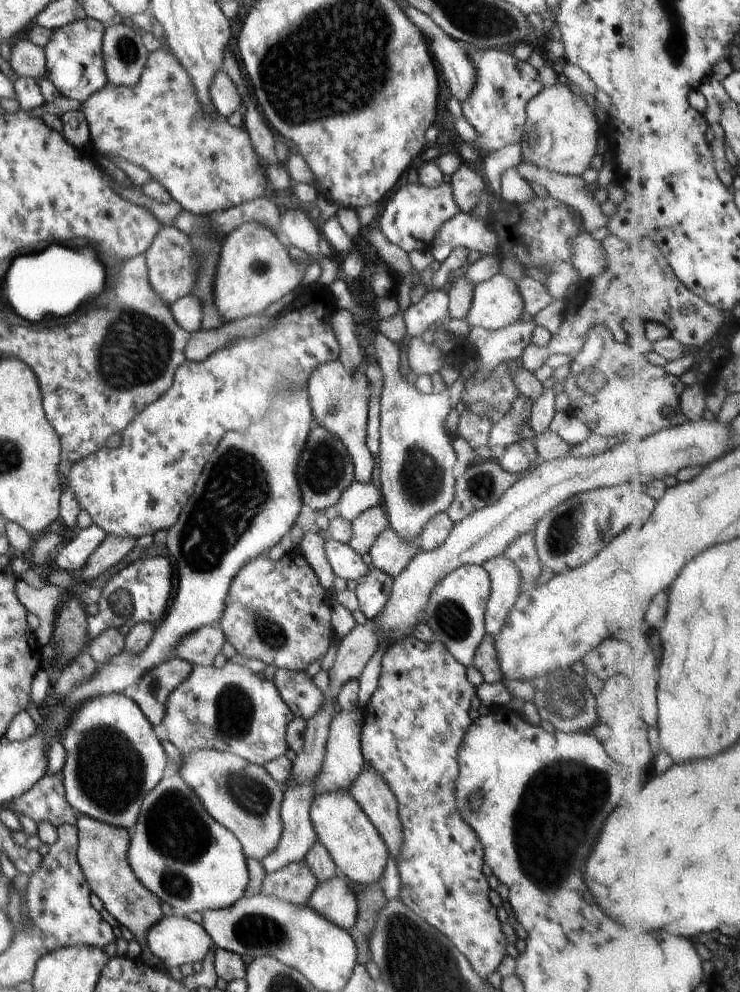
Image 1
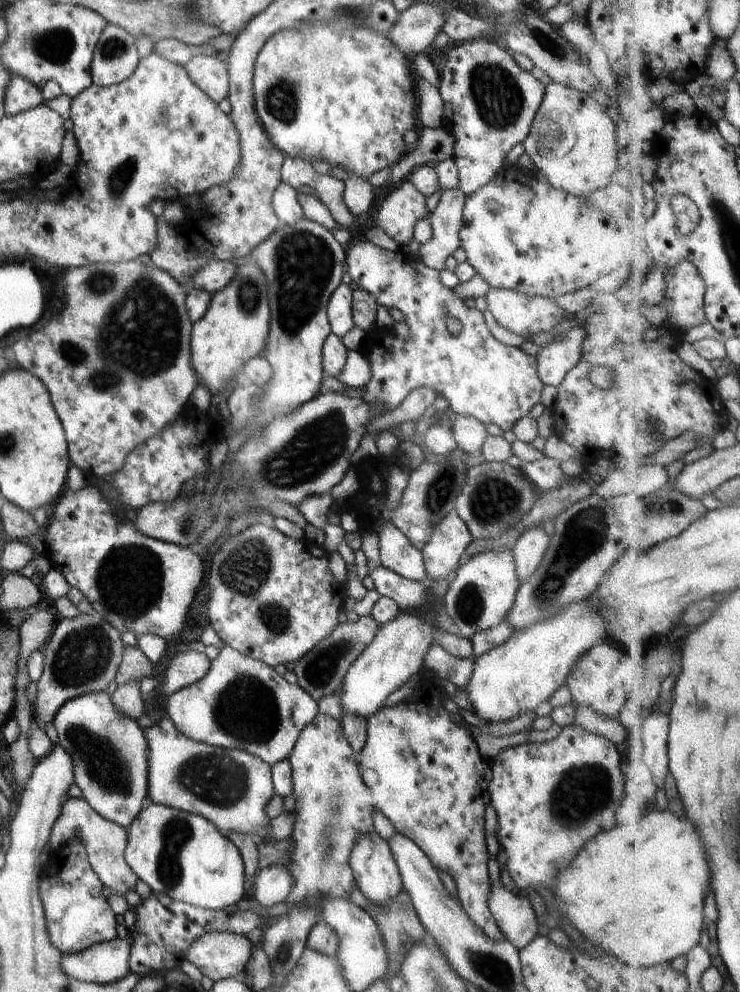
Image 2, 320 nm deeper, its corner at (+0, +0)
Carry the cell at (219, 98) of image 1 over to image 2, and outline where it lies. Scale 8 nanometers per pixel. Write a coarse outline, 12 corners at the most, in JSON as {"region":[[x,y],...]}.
{"region":[[198,55],[184,66],[214,102],[229,93],[227,62]]}

